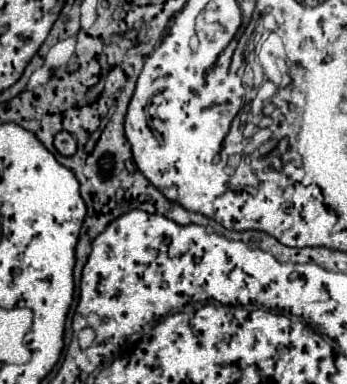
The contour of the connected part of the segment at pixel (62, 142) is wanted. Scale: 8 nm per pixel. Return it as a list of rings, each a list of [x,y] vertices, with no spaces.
[[[60,131],[54,139],[54,145],[62,155],[74,155],[76,153],[76,139],[68,131]]]

